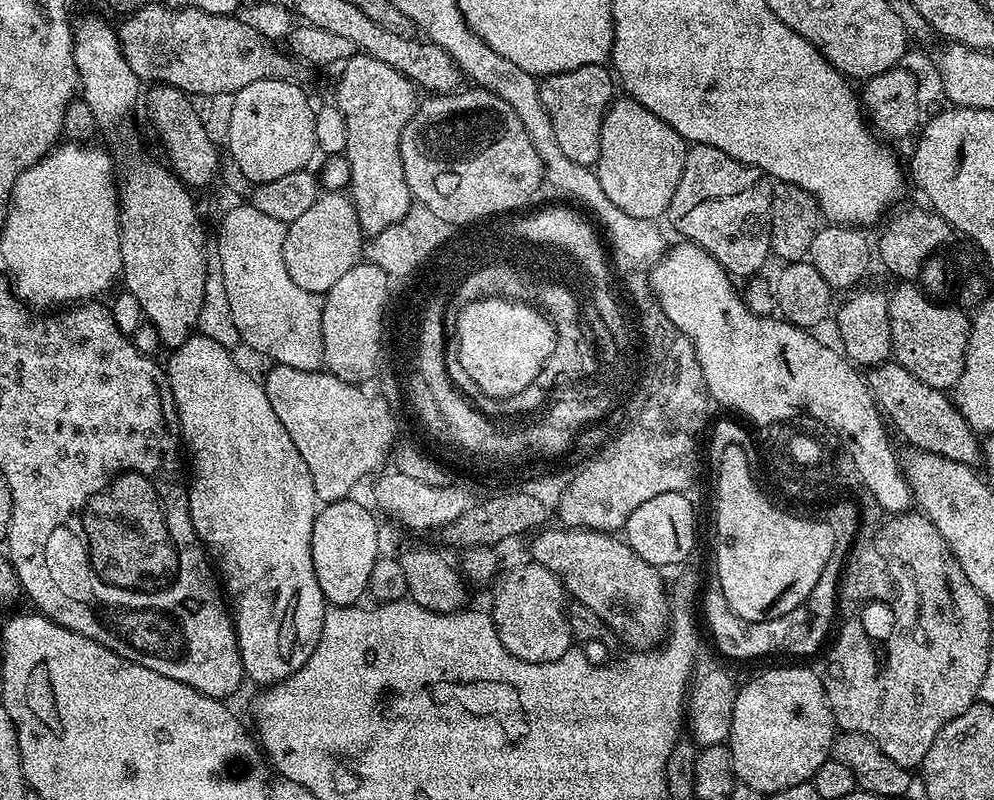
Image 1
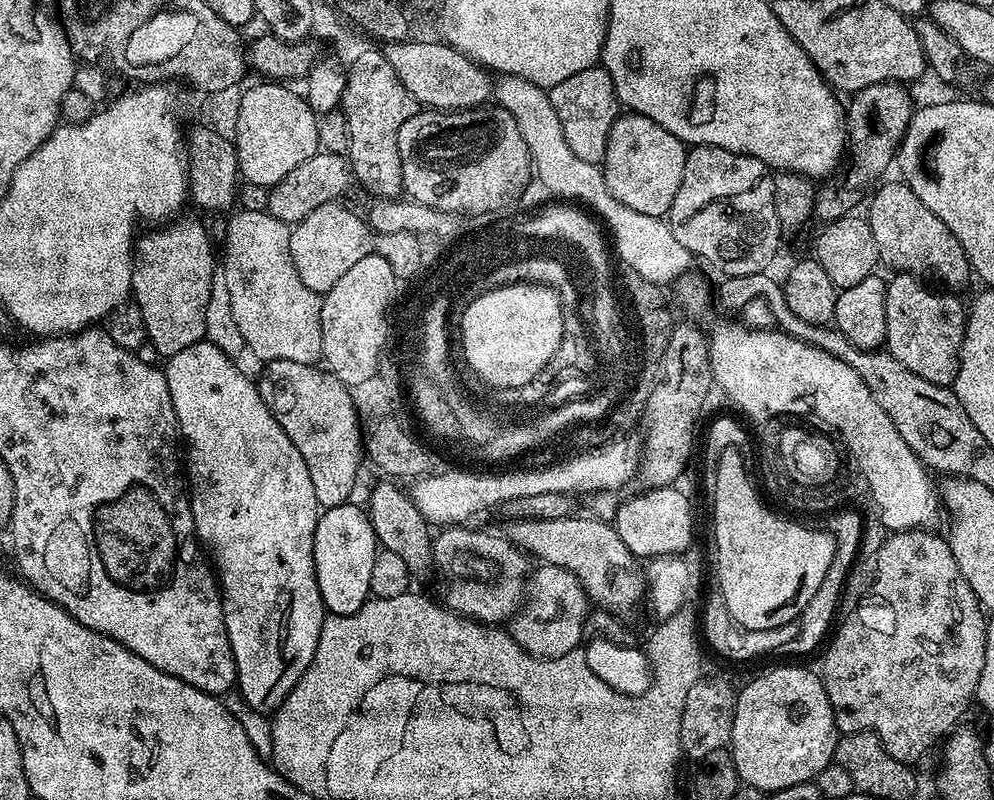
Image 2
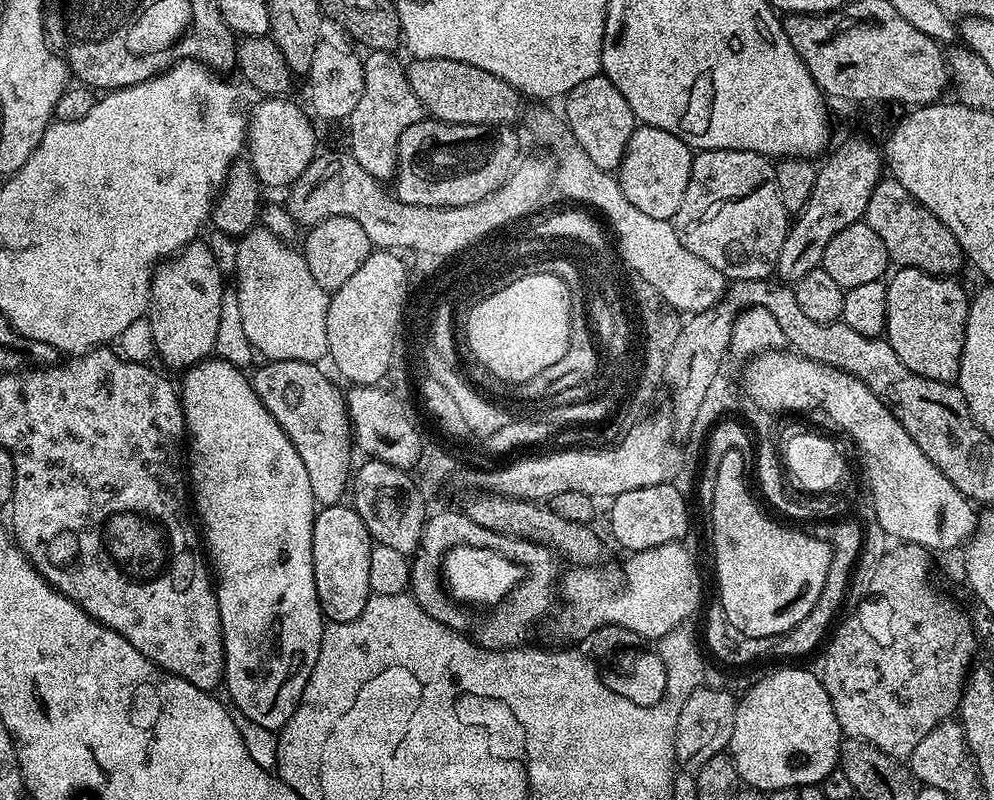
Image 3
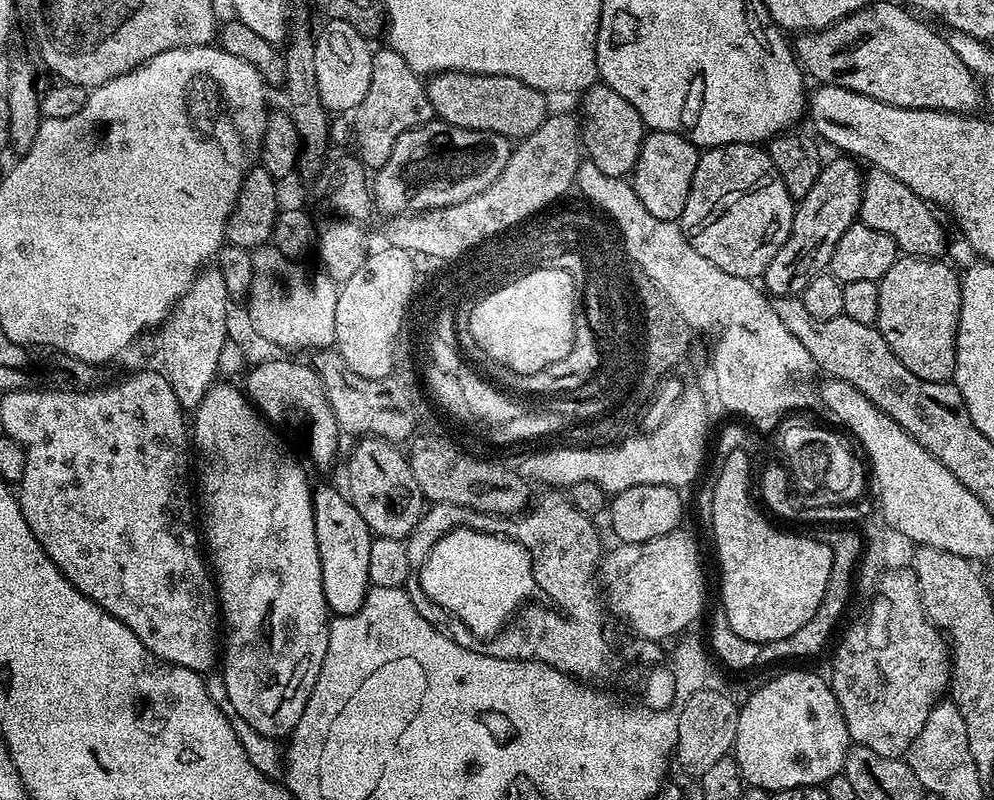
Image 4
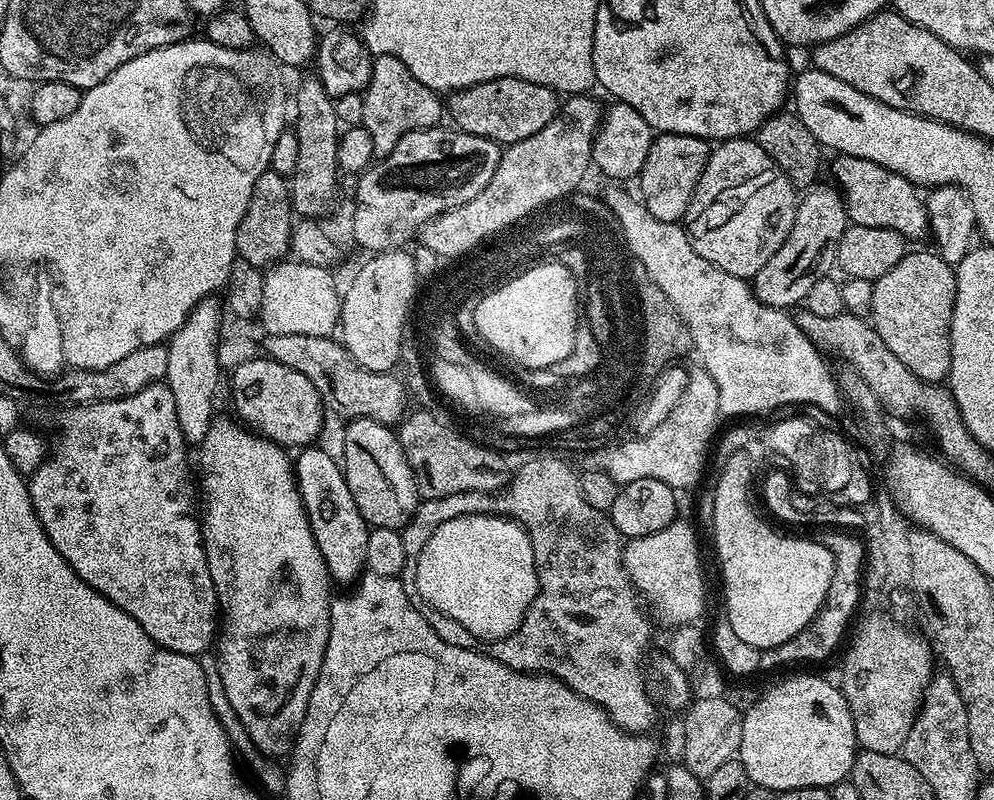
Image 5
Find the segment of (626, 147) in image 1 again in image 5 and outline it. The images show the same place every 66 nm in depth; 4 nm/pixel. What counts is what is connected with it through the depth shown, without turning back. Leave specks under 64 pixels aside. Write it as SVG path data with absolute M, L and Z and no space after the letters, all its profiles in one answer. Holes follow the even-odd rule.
M666 132L653 139L650 154L646 154L646 166L642 166L638 177L638 196L644 208L654 214L654 218L671 224L683 221L698 186L698 178L702 178L709 151L709 141L697 136Z

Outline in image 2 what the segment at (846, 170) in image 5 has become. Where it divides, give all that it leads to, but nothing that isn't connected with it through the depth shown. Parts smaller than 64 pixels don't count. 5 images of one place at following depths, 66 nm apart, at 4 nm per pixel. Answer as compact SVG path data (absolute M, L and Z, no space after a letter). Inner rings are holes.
M883 184L871 193L872 201L868 204L868 212L866 211L880 260L888 263L893 268L893 273L905 272L921 278L937 276L942 283L952 287L949 289L956 290L960 284L960 276L956 272L969 267L962 242L958 242L958 238L950 234L950 226L946 226L946 222L942 222L942 218L938 218L934 210L926 210L922 198L918 198L918 194L914 194L908 184Z

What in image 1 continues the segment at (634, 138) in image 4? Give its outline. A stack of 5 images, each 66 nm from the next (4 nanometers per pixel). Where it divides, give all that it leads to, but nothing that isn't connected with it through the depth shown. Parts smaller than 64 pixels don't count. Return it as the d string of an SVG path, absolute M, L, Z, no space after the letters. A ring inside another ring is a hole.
M605 65L578 66L578 70L559 72L539 81L540 104L550 114L552 136L558 142L558 150L578 166L592 168L600 153L600 135L604 116L614 99L614 76Z

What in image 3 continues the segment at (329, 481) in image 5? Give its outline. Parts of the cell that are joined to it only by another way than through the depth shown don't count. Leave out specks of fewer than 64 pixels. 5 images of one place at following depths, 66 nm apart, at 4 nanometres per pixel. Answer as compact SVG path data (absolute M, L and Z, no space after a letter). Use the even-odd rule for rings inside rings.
M341 502L329 504L317 511L312 531L312 561L314 562L314 586L318 590L318 602L320 609L324 611L325 621L334 624L354 622L366 610L368 597L373 595L370 586L370 554L373 547L372 535L366 530L355 508Z

